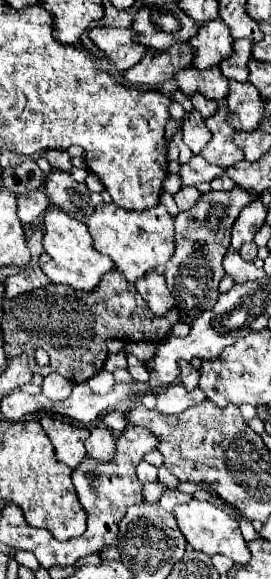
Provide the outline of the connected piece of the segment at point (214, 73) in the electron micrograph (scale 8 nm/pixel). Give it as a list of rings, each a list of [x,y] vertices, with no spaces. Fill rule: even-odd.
[[[190,66],[186,70],[178,70],[178,74],[174,74],[174,78],[178,82],[178,88],[186,96],[200,90],[206,98],[212,98],[212,100],[224,100],[226,98],[228,78],[222,74],[220,66],[214,66],[208,70],[198,70],[198,68]]]

